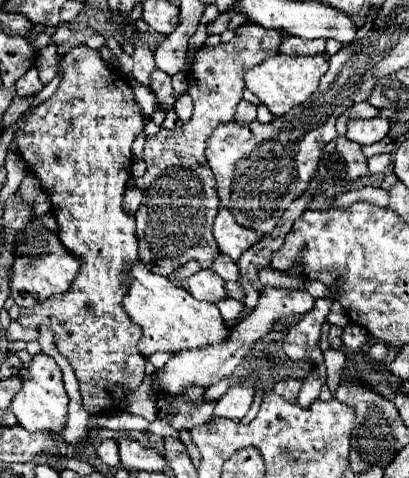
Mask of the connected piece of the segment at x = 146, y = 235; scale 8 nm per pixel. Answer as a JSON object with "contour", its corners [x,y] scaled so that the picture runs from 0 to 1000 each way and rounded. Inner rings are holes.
{"contour":[[[599,48],[575,61],[575,77],[560,90],[540,90],[531,98],[491,98],[482,107],[482,136],[462,149],[462,199],[472,203],[472,245],[452,262],[438,262],[428,270],[394,270],[384,282],[355,291],[355,316],[350,337],[359,341],[359,358],[350,366],[355,391],[350,391],[350,421],[330,446],[335,458],[335,500],[340,500],[340,542],[355,542],[364,550],[364,563],[389,575],[413,575],[447,550],[477,542],[491,559],[516,559],[521,542],[535,533],[535,517],[521,500],[521,458],[535,437],[535,412],[526,400],[526,374],[506,345],[501,308],[526,274],[526,266],[545,253],[565,253],[575,241],[579,215],[594,207],[594,153],[599,144],[648,128],[653,119],[677,111],[677,90],[692,77],[692,65],[658,65],[648,56],[633,56],[628,48]]]}

